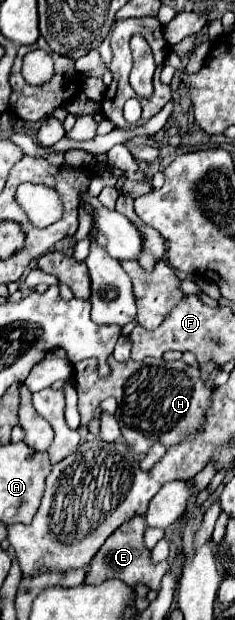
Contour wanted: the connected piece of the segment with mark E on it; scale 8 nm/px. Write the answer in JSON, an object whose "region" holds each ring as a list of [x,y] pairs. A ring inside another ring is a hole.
{"region":[[[142,516],[130,518],[128,522],[124,522],[106,542],[104,546],[94,554],[92,562],[88,564],[86,570],[86,584],[100,584],[104,580],[116,578],[122,580],[126,586],[130,586],[132,590],[138,584],[144,584],[152,590],[158,590],[160,586],[160,578],[168,572],[168,562],[158,562],[154,564],[150,560],[150,550],[144,546],[144,530],[146,530],[146,522]]]}

